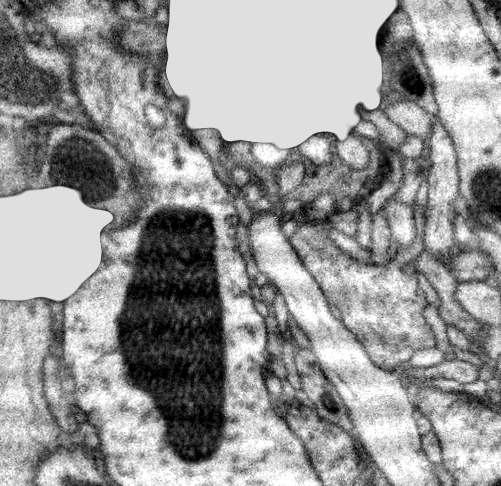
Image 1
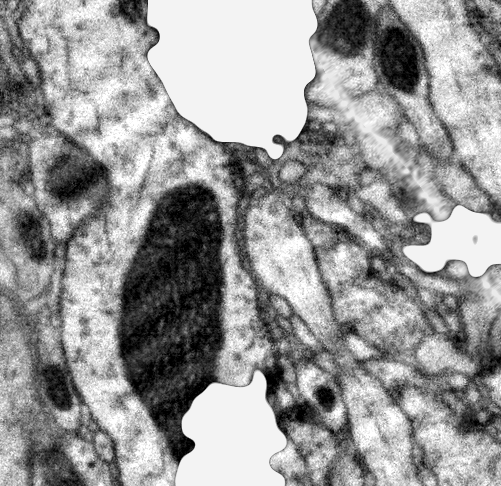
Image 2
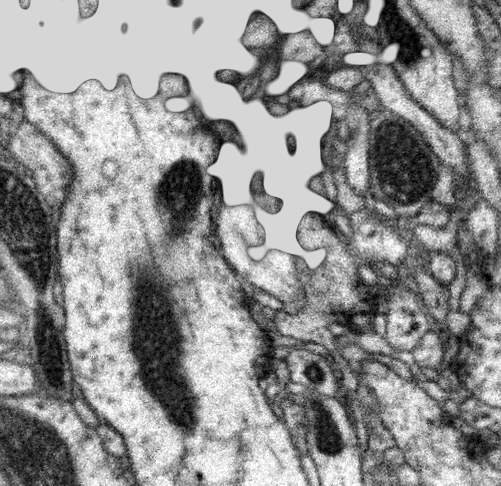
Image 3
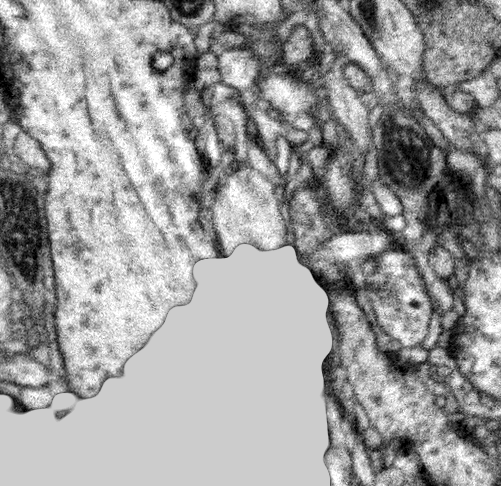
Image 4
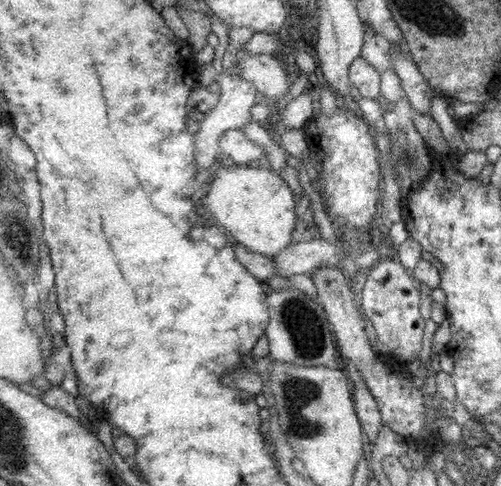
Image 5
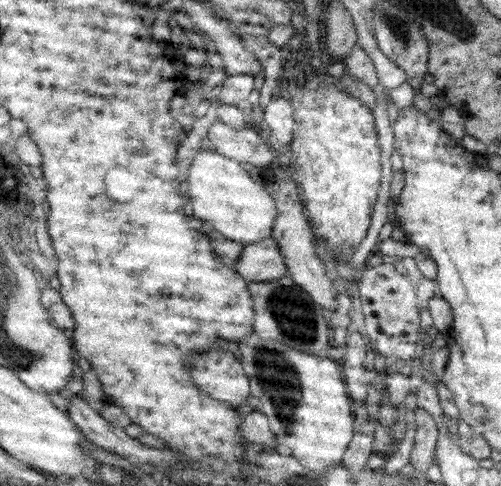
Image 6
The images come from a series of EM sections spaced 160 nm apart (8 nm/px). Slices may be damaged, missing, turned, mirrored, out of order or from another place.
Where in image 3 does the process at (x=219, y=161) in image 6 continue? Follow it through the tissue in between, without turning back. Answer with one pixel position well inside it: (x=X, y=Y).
(x=251, y=235)

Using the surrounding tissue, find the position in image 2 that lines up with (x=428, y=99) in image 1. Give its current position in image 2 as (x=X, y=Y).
(x=424, y=94)

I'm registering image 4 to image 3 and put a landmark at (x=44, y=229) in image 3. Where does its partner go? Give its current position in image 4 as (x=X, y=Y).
(x=37, y=221)

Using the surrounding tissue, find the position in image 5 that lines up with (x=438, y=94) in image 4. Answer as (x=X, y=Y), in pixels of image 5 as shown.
(x=439, y=107)

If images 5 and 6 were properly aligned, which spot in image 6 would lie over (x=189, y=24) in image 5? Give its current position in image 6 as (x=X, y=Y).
(x=189, y=21)

